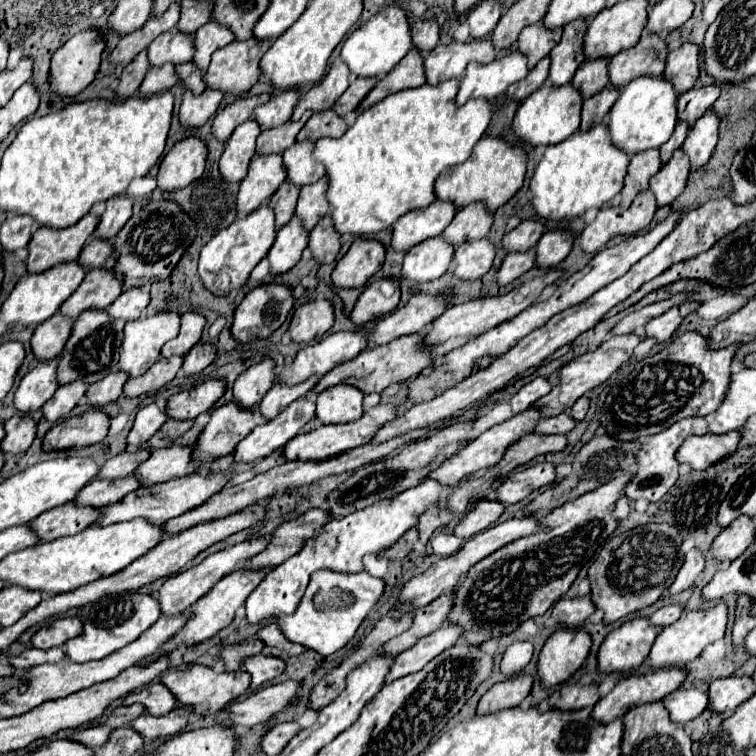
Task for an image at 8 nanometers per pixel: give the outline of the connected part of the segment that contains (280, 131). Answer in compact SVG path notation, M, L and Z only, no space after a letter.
M306 111L300 121L288 121L284 125L280 125L280 127L272 127L272 129L262 131L258 135L258 145L256 145L258 155L264 155L264 153L282 153L288 147L292 147L294 141L296 141L298 131L304 127L304 123L310 119L310 115L312 113Z

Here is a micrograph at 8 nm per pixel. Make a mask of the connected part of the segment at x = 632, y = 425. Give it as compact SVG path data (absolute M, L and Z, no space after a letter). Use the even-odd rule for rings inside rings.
M696 331L676 335L672 343L666 345L660 353L636 363L630 375L622 377L616 385L610 387L604 399L604 407L598 415L600 427L614 439L636 441L648 435L656 435L680 419L710 415L716 411L716 407L720 407L728 391L730 363L736 349L738 345L712 351L708 349L706 339ZM662 391L668 391L668 401L664 401L662 395L660 399L646 399L646 395L658 395Z

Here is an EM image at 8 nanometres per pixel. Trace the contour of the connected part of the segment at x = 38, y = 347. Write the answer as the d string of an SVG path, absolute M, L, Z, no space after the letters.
M56 313L52 319L46 319L36 327L32 335L32 351L36 355L36 361L48 361L60 355L64 343L68 341L68 335L72 333L72 323L74 319Z

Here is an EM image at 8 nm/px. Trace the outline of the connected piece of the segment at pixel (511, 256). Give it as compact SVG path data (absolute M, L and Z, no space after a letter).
M530 249L524 253L508 253L502 267L498 269L496 281L498 281L498 285L508 285L510 281L518 279L534 265L536 265L536 249Z

